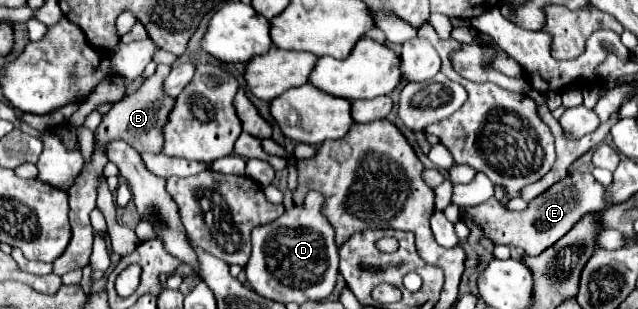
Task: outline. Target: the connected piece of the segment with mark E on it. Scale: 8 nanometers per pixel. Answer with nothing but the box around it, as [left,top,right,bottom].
[460,173,610,255]

